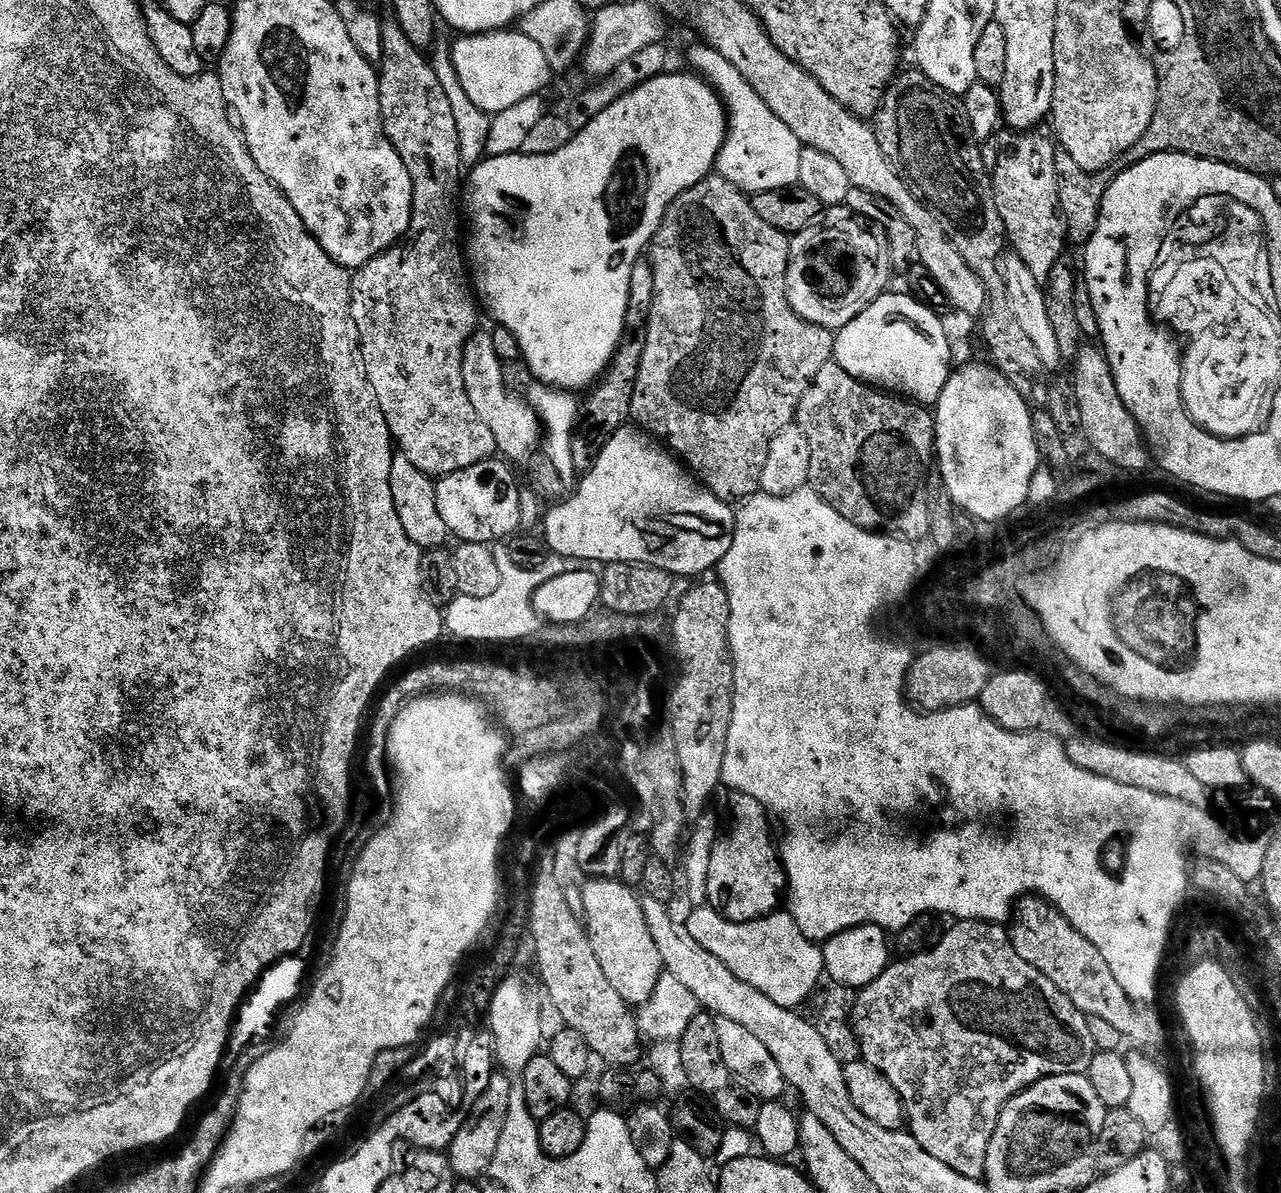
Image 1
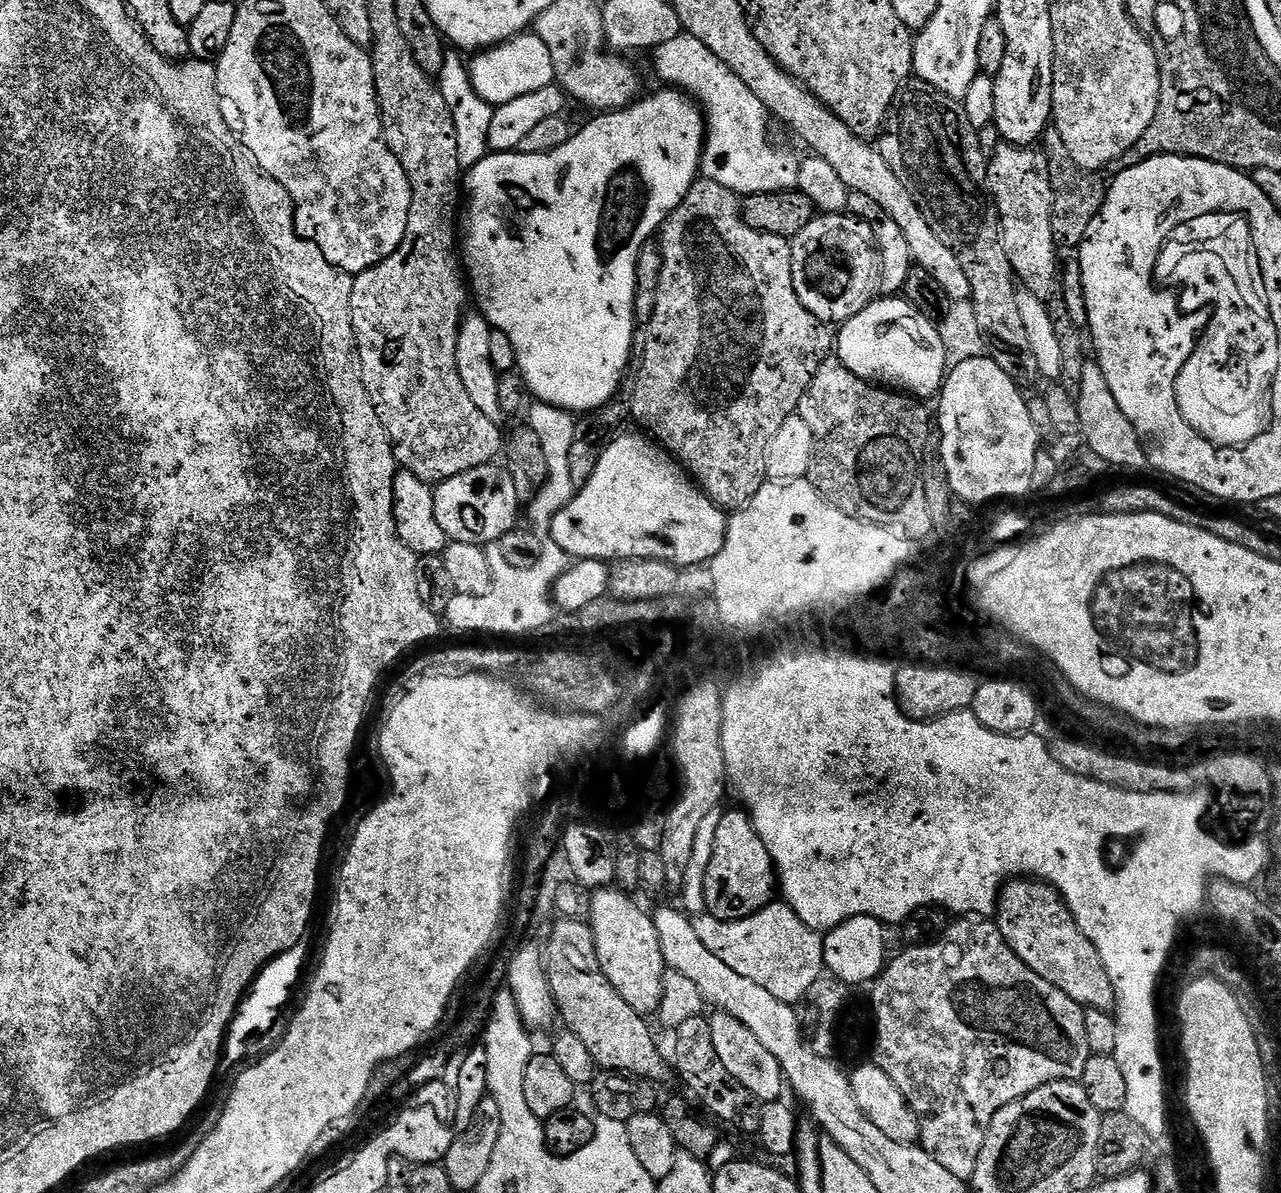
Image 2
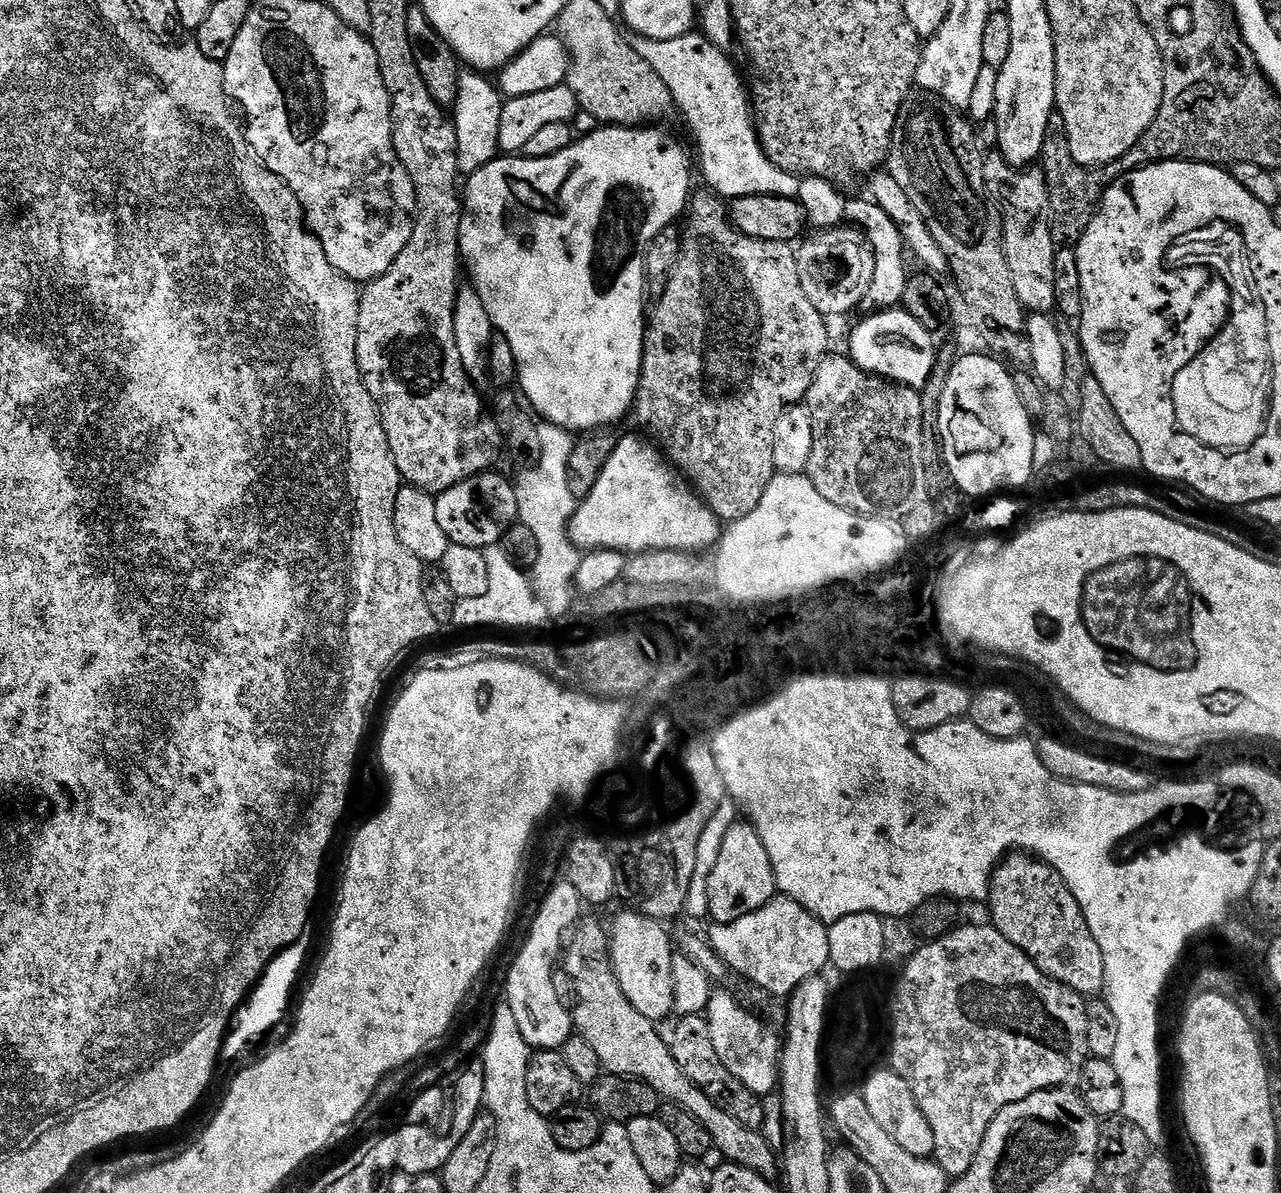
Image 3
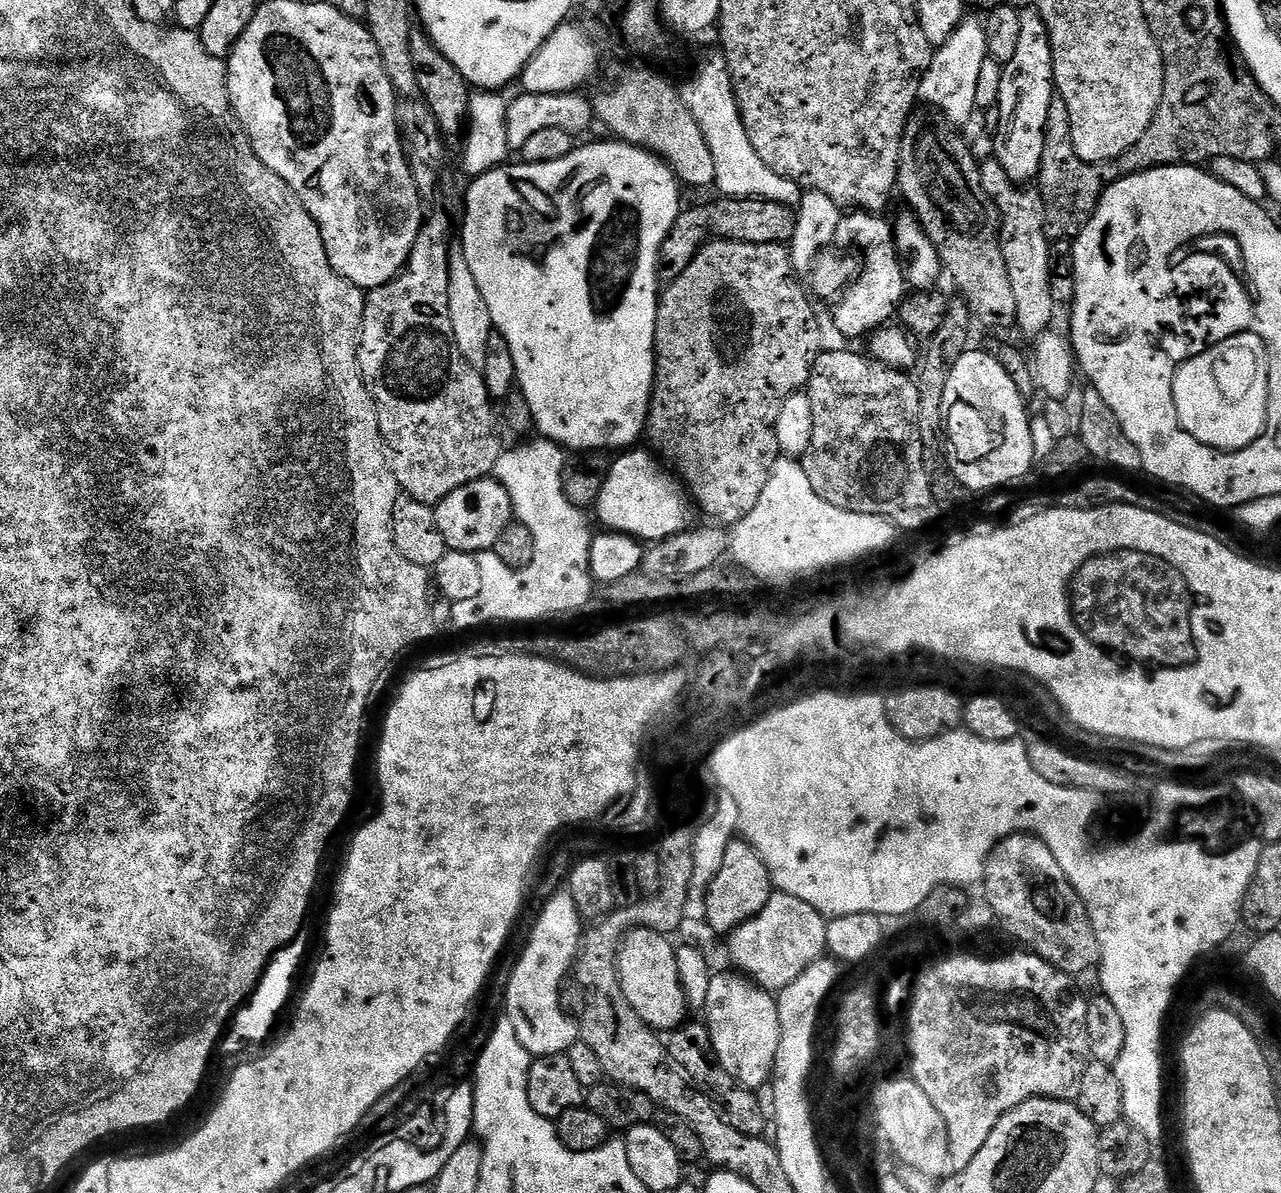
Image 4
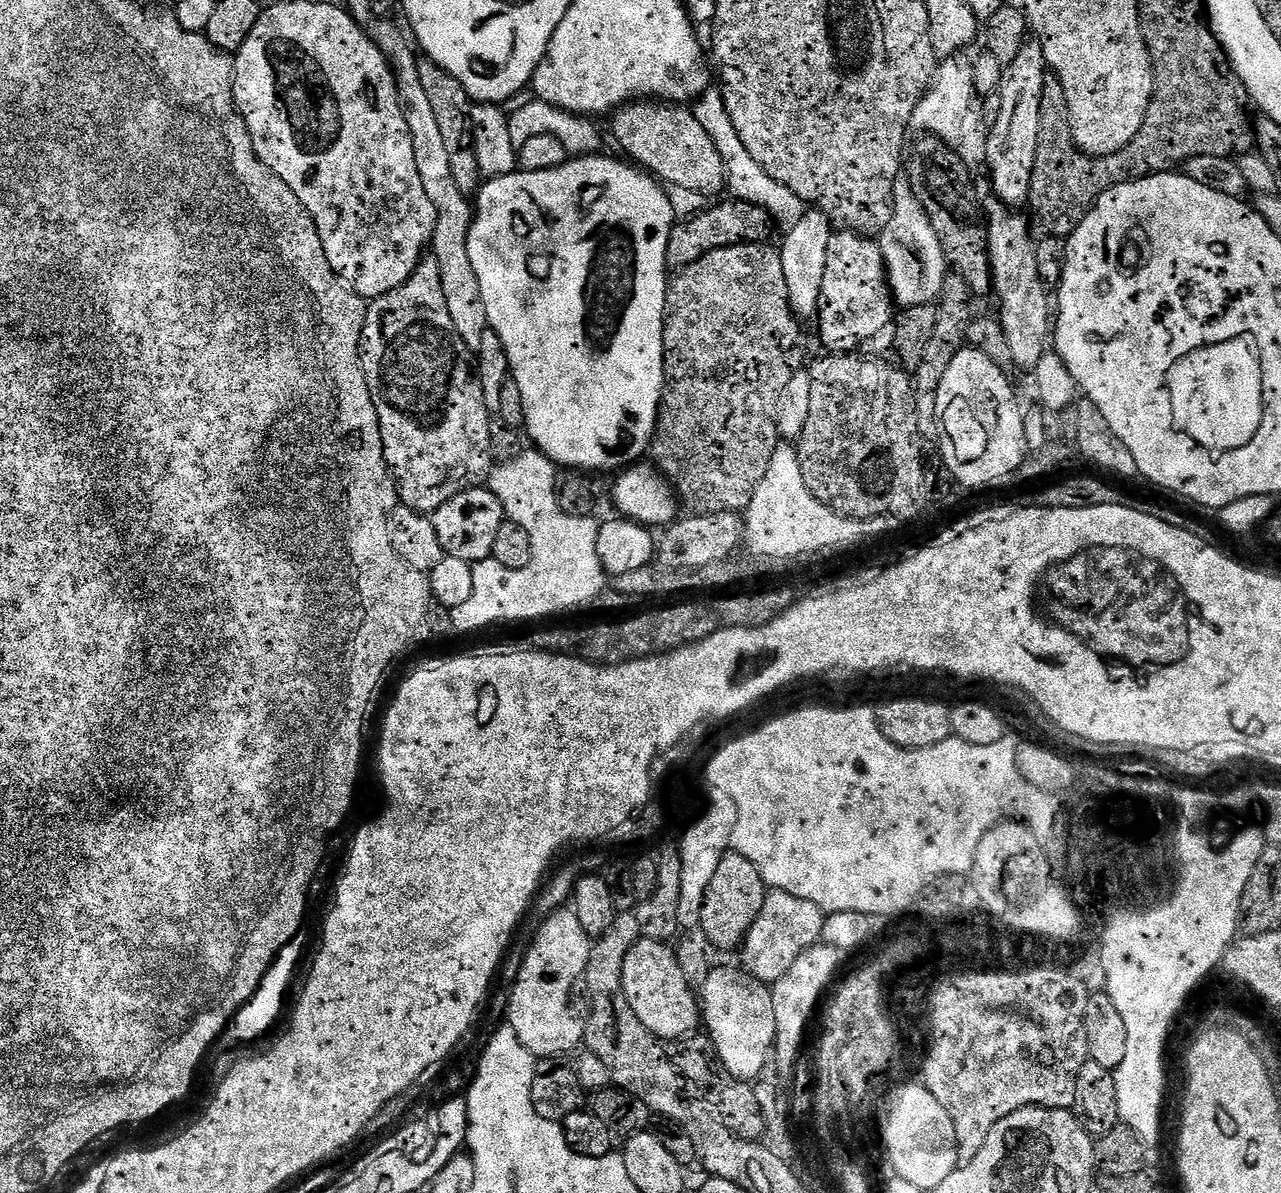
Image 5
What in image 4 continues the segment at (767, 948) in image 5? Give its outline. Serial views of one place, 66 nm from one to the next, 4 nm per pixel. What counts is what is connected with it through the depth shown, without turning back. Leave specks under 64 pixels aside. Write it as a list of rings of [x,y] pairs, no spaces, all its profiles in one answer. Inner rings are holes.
[[[773,891],[770,902],[754,918],[738,926],[727,937],[728,952],[735,967],[753,984],[759,984],[766,992],[778,994],[798,974],[805,972],[814,961],[828,952],[826,930],[828,920],[810,902],[794,898],[794,894]]]

